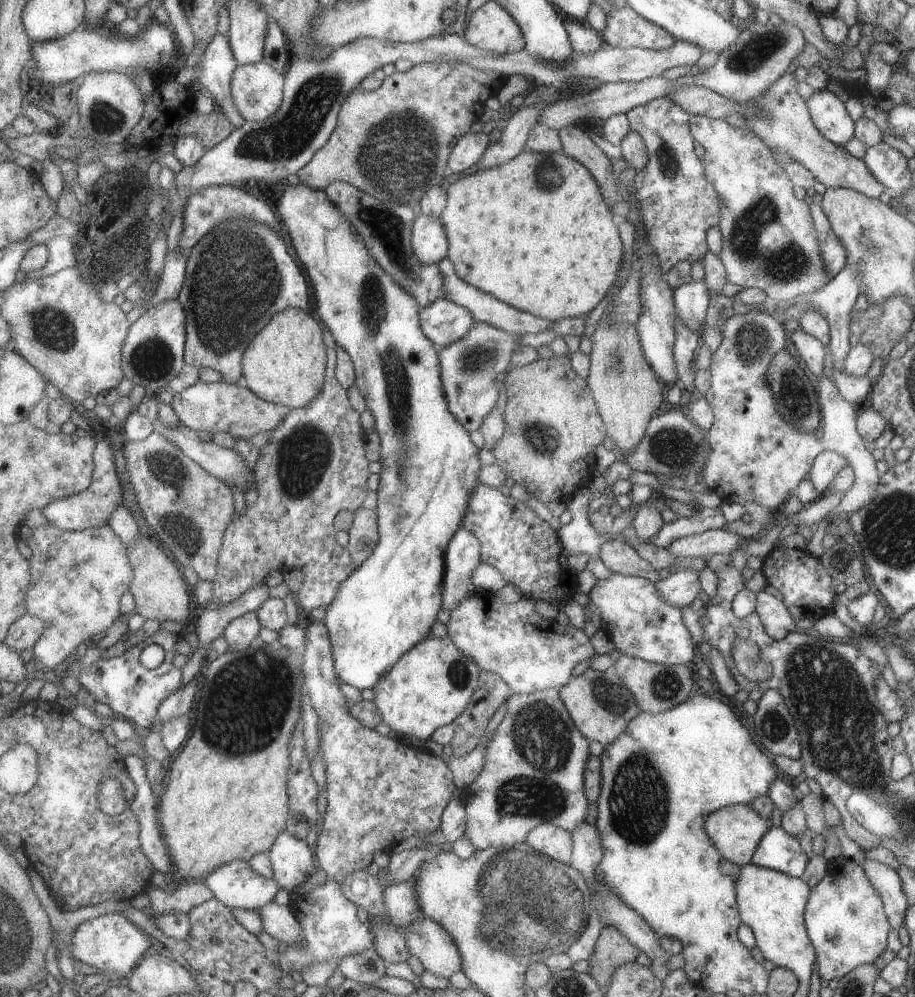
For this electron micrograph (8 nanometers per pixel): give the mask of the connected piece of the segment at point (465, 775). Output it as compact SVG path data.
M482 744L466 756L451 756L448 764L454 771L457 788L470 788L484 772L489 745Z

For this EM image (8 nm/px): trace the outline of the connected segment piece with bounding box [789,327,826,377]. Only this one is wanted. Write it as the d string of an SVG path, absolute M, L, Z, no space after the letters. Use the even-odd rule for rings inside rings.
M800 327L798 330L793 330L791 340L794 344L799 356L804 360L810 372L817 377L822 376L824 370L824 362L826 362L826 348L820 340L814 338L812 334L804 332Z

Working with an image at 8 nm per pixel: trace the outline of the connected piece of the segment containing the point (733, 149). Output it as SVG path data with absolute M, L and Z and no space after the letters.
M689 115L689 126L696 142L705 148L703 164L705 175L720 198L720 232L723 248L720 252L727 282L764 290L767 296L780 302L788 302L802 294L810 294L830 282L822 262L822 250L818 246L818 234L809 206L793 191L793 182L778 162L775 154L752 131L730 125L726 120L702 115Z

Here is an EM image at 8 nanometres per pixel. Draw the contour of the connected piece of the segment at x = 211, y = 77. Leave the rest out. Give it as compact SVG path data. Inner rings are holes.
M219 33L207 48L202 70L194 68L188 78L197 77L204 86L205 92L210 94L216 107L219 107L237 128L242 128L248 120L240 112L234 92L232 92L232 78L240 61L234 54L230 34Z

